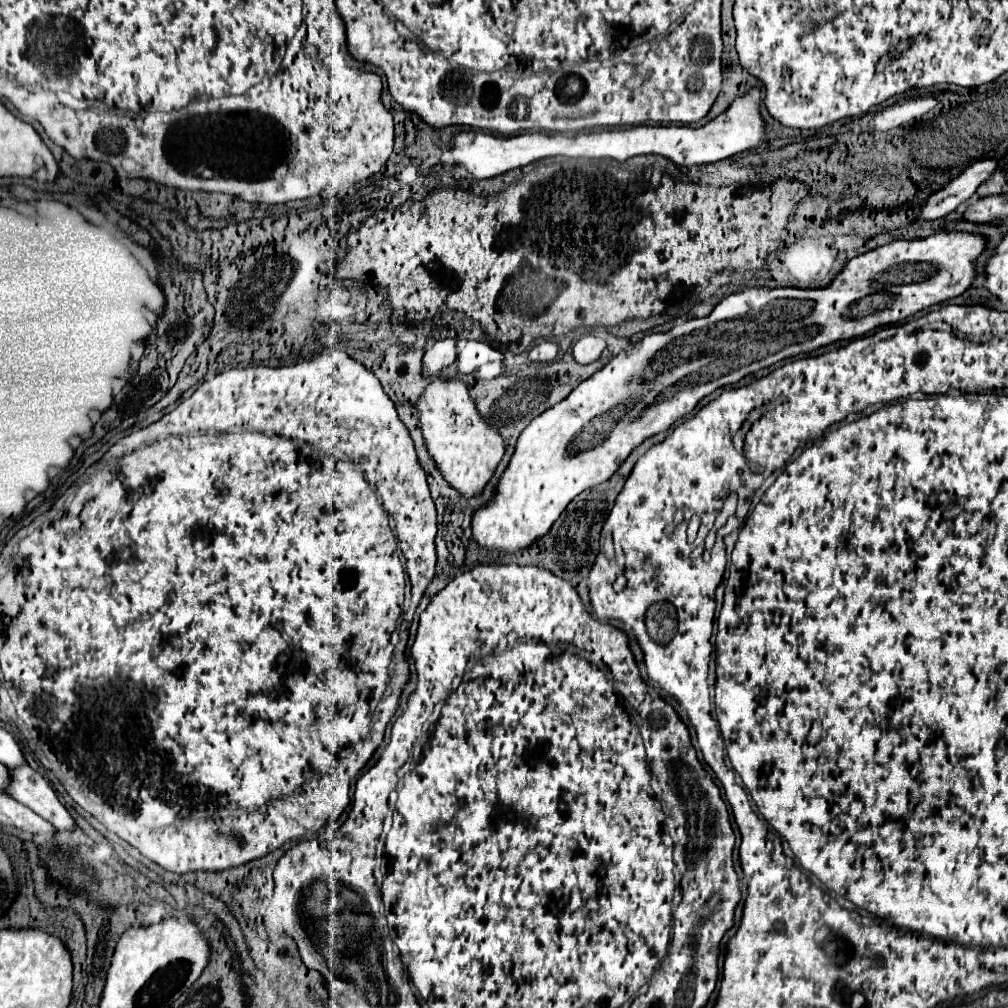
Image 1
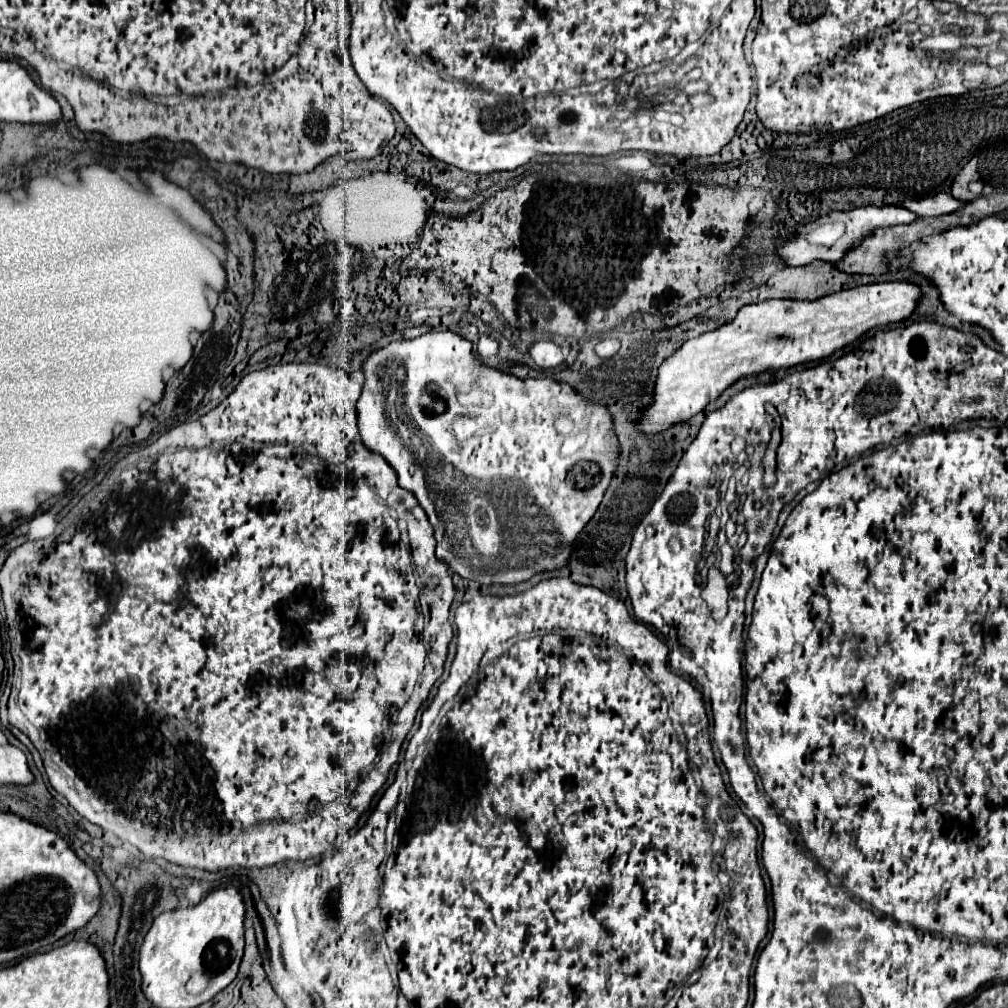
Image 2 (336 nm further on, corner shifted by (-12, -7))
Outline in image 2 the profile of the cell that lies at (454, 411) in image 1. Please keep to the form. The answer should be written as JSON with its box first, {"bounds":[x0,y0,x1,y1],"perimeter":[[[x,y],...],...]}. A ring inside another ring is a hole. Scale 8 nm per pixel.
{"bounds":[356,331,622,585],"perimeter":[[[430,331],[416,339],[392,341],[386,347],[372,351],[362,361],[362,371],[364,371],[364,387],[362,387],[362,395],[356,403],[358,429],[360,429],[362,443],[368,451],[382,455],[390,463],[390,467],[394,467],[398,471],[398,481],[400,481],[398,485],[406,487],[418,499],[418,505],[426,511],[428,521],[434,527],[436,557],[440,561],[444,561],[452,569],[452,573],[456,573],[464,579],[478,581],[480,585],[518,585],[518,583],[532,579],[534,575],[540,575],[544,571],[556,571],[570,563],[572,545],[574,545],[578,533],[584,529],[584,525],[598,511],[604,491],[608,489],[606,483],[612,481],[616,467],[618,467],[620,453],[622,453],[622,447],[620,447],[616,431],[614,431],[614,419],[606,405],[582,397],[570,383],[554,381],[550,377],[518,379],[516,375],[500,373],[500,369],[484,365],[482,359],[472,353],[472,341],[468,341],[462,335],[452,333],[452,331]],[[580,461],[588,461],[590,471],[574,471],[574,475],[576,475],[576,481],[584,483],[584,487],[588,487],[588,489],[578,489],[578,485],[574,485],[574,483],[570,485],[572,467]],[[510,519],[514,519],[514,533],[506,533],[506,523],[510,523]]]}

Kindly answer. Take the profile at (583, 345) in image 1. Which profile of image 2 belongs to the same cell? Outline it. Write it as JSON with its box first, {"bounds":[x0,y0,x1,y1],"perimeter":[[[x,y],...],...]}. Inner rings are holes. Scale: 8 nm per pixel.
{"bounds":[596,339,620,359],"perimeter":[[[602,339],[596,345],[596,355],[608,359],[608,357],[614,357],[618,353],[618,349],[620,349],[620,341],[618,339]]]}

